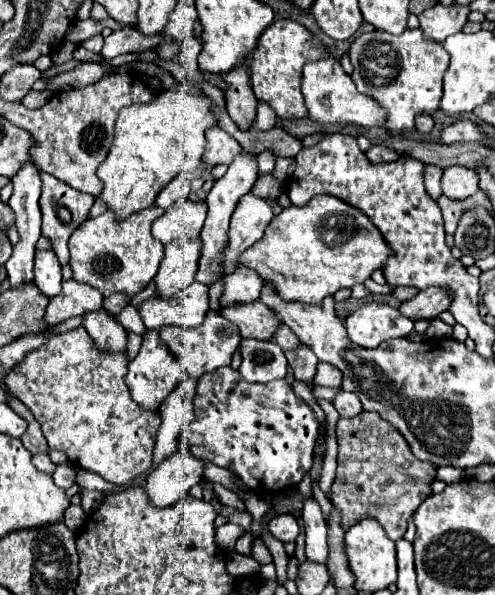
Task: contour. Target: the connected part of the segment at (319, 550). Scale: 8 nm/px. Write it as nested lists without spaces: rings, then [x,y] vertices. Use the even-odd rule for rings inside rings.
[[[314,496],[302,498],[302,520],[305,528],[305,556],[314,562],[326,562],[328,544],[326,544],[326,524],[320,510],[320,504]]]

